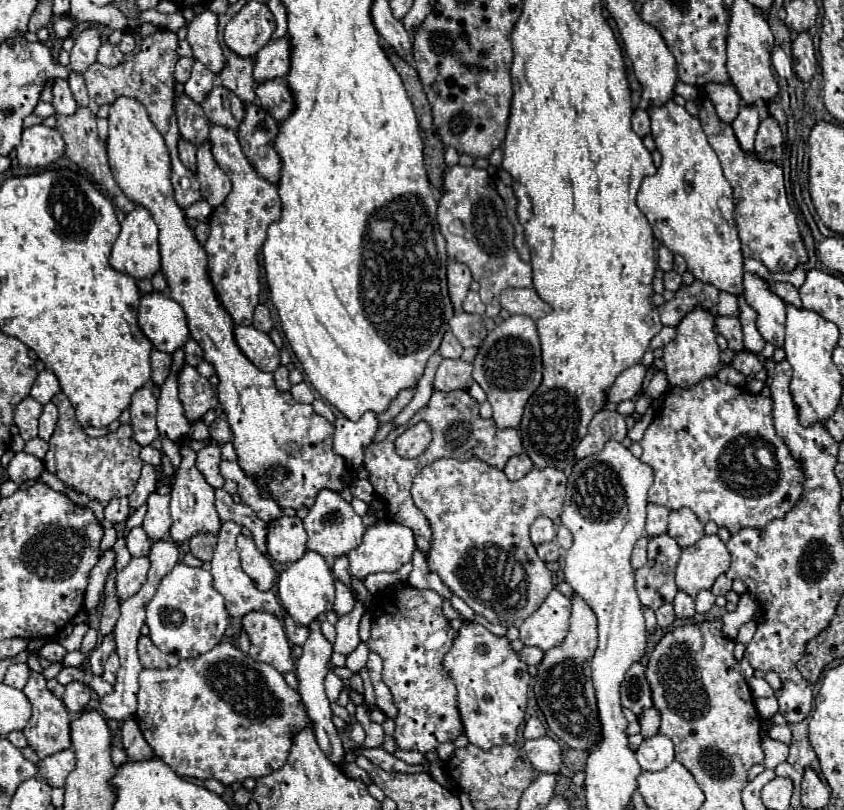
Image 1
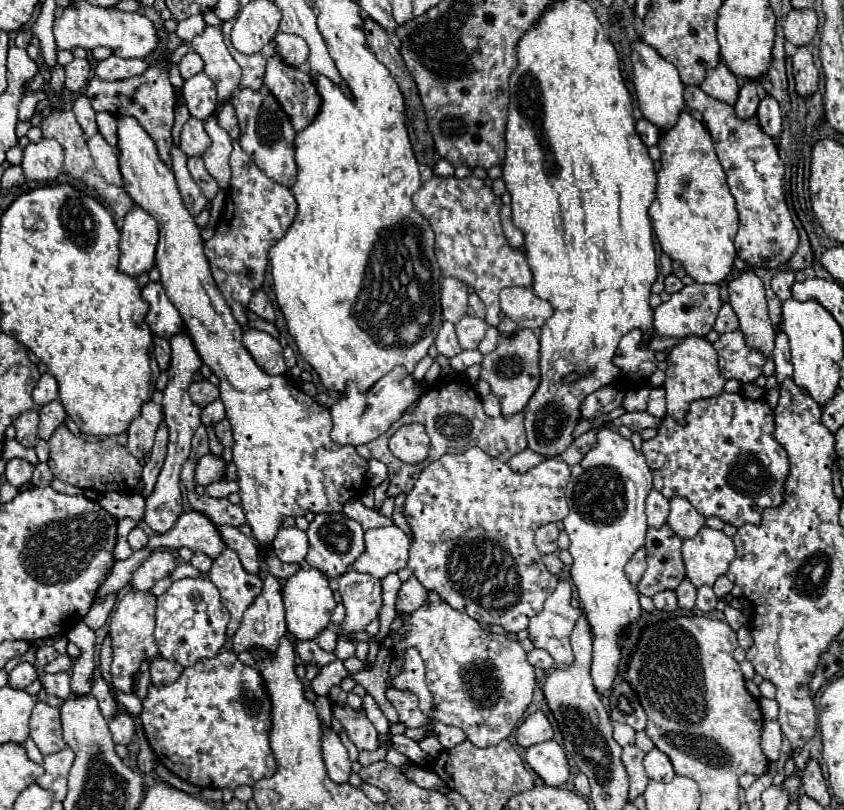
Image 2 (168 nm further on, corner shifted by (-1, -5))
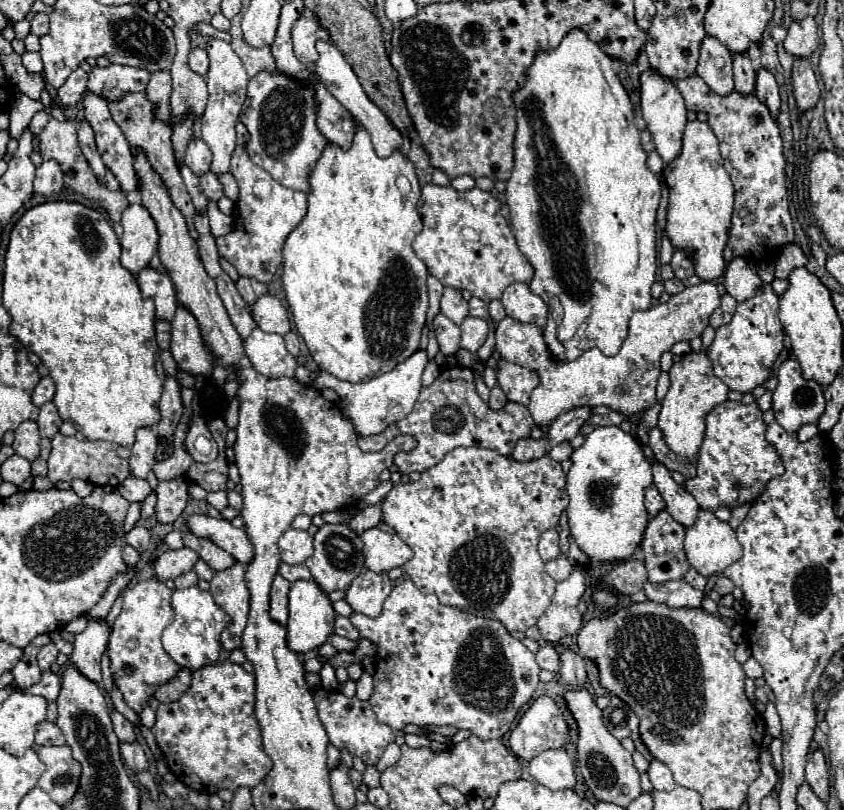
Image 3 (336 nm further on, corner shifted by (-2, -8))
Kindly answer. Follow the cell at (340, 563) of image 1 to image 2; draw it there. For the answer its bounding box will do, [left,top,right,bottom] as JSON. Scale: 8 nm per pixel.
[339,568,381,638]

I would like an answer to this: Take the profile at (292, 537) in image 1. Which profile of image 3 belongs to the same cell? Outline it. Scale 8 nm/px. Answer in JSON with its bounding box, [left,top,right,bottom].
[278,529,312,565]

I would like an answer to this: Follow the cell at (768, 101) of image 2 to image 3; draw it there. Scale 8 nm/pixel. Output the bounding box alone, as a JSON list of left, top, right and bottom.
[754,69,780,117]

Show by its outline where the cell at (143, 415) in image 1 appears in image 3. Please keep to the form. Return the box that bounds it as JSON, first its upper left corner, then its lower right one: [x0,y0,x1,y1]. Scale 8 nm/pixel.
[130,427,158,479]

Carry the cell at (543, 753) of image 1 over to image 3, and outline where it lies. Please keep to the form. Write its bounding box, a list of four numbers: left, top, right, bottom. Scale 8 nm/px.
[530,749,576,789]

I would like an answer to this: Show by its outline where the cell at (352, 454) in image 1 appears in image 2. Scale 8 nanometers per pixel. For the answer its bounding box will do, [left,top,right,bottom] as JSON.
[331,368,421,444]

